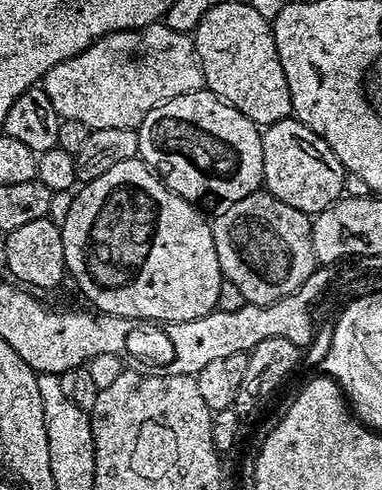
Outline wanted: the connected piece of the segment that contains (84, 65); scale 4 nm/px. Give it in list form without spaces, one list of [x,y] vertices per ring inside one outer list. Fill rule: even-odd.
[[[157,21],[153,22],[150,26],[142,27],[141,30],[118,30],[115,34],[106,34],[102,38],[97,38],[87,50],[82,50],[76,56],[66,58],[63,62],[51,68],[43,76],[40,86],[41,89],[46,91],[48,100],[52,100],[52,108],[56,108],[59,119],[80,120],[80,124],[84,124],[92,131],[99,130],[100,128],[128,128],[129,130],[133,130],[142,123],[144,116],[148,116],[148,112],[152,112],[152,108],[156,108],[168,100],[172,100],[176,96],[184,96],[188,92],[196,92],[203,89],[204,83],[202,80],[202,65],[194,47],[193,37],[190,34],[181,34],[175,30],[169,30],[165,24]]]

